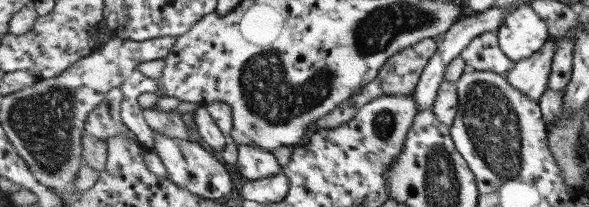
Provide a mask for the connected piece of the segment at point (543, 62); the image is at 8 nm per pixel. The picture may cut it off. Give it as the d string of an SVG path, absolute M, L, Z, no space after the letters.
M550 35L543 51L535 53L529 59L517 61L516 67L505 77L530 98L539 102L543 94L550 88L549 78L552 72L552 61L555 58L556 41Z

